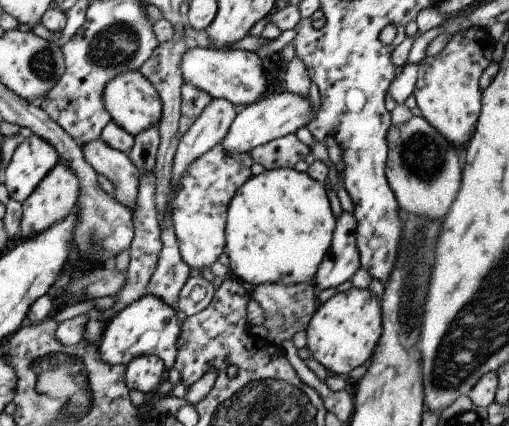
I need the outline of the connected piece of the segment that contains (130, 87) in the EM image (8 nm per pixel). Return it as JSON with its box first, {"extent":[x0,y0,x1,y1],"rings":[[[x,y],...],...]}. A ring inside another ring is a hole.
{"extent":[103,71,162,136],"rings":[[[126,71],[112,78],[103,91],[103,102],[112,121],[133,136],[155,126],[162,118],[162,100],[159,93],[139,71]]]}

